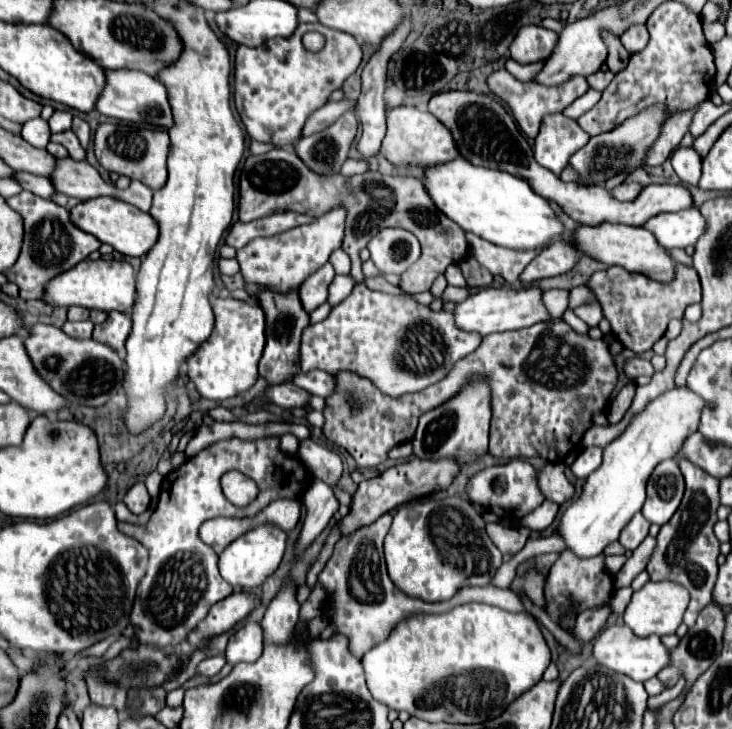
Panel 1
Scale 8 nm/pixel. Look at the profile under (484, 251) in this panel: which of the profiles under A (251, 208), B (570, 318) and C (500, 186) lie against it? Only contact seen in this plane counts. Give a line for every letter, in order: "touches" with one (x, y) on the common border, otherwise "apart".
A: touches (467, 243)
B: apart
C: touches (498, 245)

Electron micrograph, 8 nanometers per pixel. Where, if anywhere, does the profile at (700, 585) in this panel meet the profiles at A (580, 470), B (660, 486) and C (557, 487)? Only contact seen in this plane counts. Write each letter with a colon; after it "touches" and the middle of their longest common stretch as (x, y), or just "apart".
A: apart
B: touches (682, 495)
C: apart

